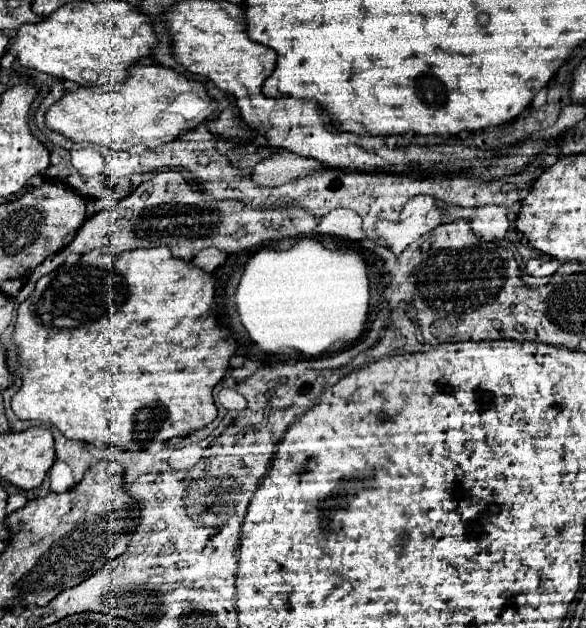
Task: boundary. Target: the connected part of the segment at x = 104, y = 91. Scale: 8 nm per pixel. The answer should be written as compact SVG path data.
M137 64L131 68L131 78L123 84L83 86L75 92L67 92L49 108L45 122L51 130L73 142L101 144L111 150L131 150L135 144L157 148L173 142L197 128L215 110L217 102L207 94L201 82L189 80L177 70L159 64Z

